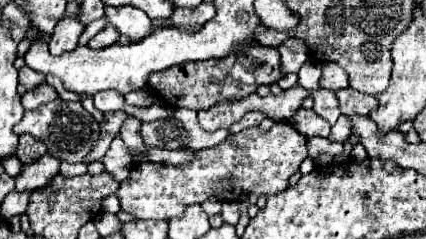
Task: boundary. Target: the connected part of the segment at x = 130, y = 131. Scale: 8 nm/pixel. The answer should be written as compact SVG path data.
M126 116L126 120L120 126L120 138L124 140L127 148L136 150L138 154L144 150L144 140L140 140L140 134L138 134L140 124L142 122L136 116Z

